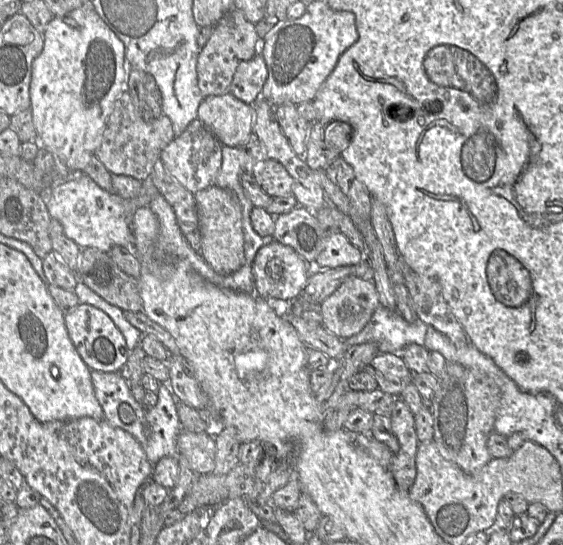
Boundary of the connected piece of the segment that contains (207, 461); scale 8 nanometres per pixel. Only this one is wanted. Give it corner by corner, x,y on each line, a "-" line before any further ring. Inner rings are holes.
181,430
177,438
178,454
183,455
197,475
210,474
215,468
215,437
206,432

